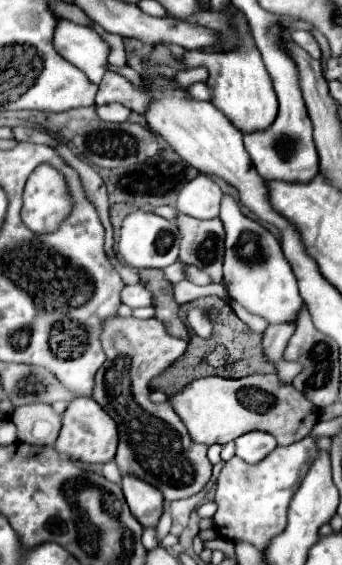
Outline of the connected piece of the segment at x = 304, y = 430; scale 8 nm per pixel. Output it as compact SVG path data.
M276 374L246 376L238 380L226 380L220 376L198 378L178 392L168 394L168 402L182 418L190 438L206 446L228 444L230 440L236 440L238 436L252 430L270 432L278 440L278 446L288 446L308 436L310 428L318 420L316 406L292 386L280 384Z

